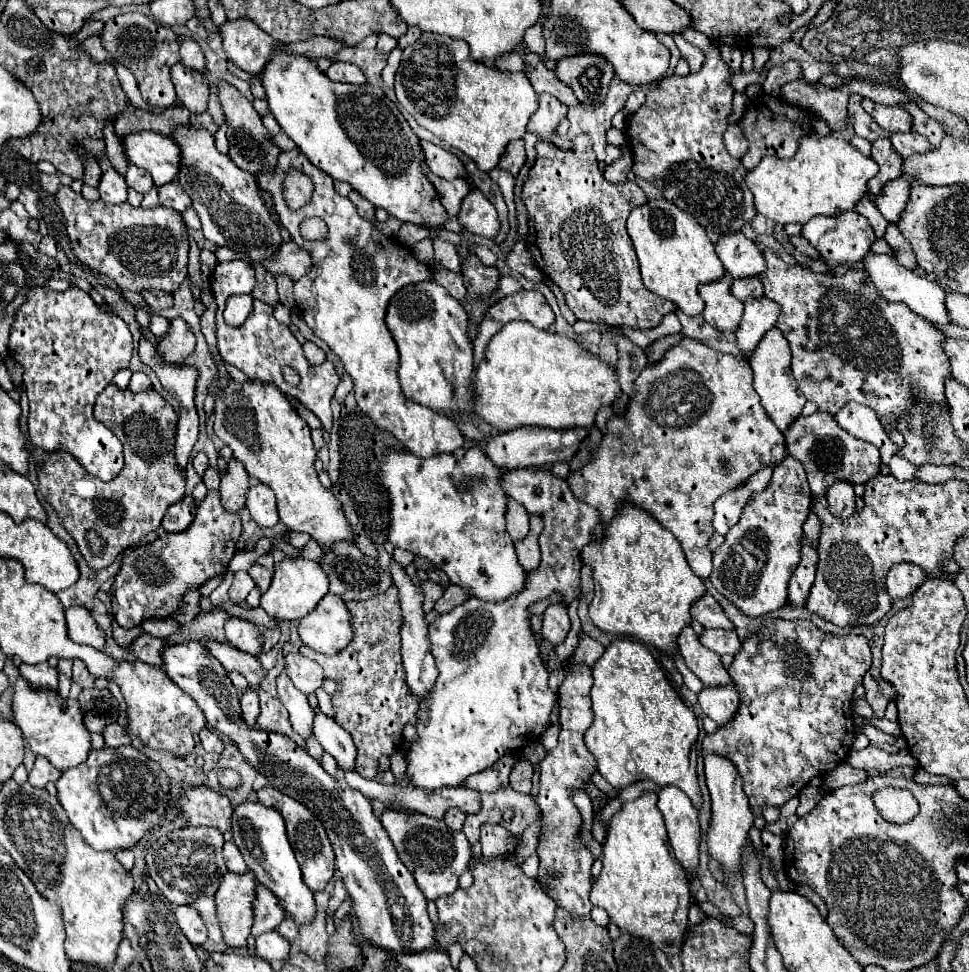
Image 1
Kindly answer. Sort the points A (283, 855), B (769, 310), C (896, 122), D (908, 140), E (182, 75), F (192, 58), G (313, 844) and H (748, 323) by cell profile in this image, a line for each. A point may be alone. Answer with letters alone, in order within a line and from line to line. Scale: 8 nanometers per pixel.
A
B H
C
D
E
F
G

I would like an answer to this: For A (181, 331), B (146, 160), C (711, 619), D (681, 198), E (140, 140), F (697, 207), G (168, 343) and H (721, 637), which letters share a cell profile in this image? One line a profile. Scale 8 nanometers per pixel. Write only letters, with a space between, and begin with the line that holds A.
A G
B E
C
D F
H

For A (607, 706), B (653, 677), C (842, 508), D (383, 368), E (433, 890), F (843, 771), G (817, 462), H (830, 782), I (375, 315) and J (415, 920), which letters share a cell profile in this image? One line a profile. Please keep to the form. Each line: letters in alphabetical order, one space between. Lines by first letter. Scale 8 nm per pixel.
A B
C
D I
E
F H
G
J

